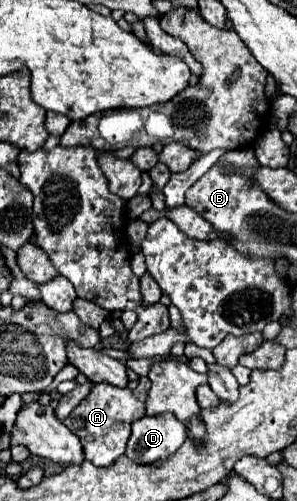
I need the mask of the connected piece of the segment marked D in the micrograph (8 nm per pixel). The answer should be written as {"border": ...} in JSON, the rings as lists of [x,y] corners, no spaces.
{"border":[[[170,413],[142,417],[132,423],[126,457],[140,465],[152,465],[172,457],[186,441],[186,427]]]}

